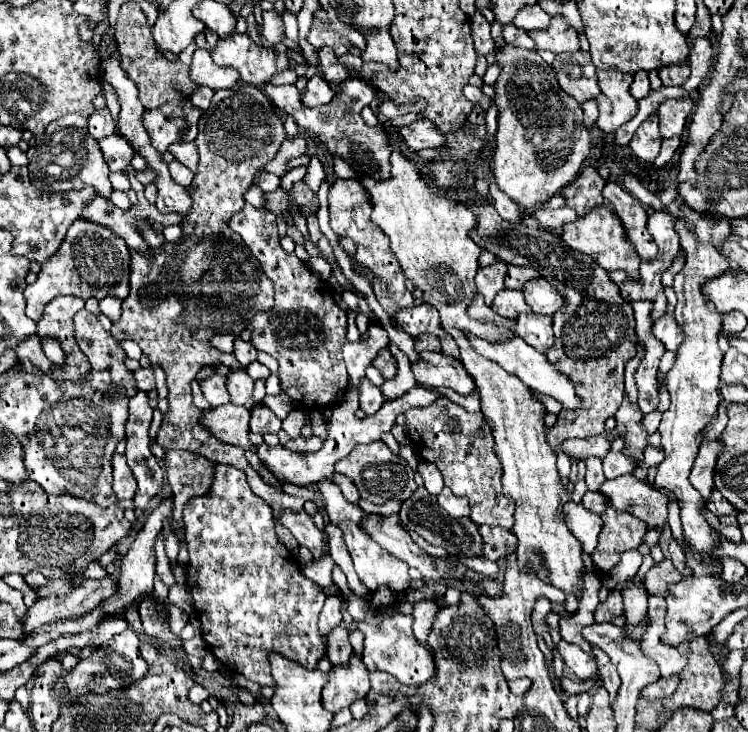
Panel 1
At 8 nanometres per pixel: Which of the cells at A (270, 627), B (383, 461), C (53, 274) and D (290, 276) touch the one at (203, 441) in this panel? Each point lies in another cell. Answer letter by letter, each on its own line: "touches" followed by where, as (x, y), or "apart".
A: touches (231, 465)
B: apart
C: touches (128, 273)
D: touches (257, 261)

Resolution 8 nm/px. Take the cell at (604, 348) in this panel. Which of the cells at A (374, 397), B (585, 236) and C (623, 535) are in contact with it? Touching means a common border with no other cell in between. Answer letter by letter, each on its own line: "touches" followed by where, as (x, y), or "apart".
A: apart
B: touches (582, 253)
C: apart

